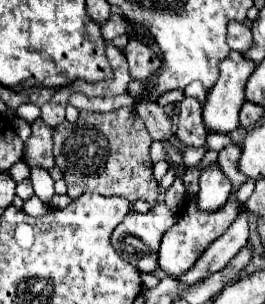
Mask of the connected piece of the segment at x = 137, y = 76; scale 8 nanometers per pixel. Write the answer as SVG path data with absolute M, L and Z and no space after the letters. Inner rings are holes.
M130 38L124 54L130 64L132 80L148 80L160 68L160 60L156 58L156 54L136 38Z

